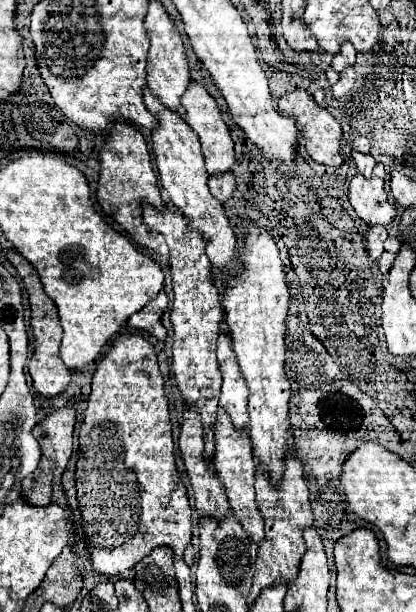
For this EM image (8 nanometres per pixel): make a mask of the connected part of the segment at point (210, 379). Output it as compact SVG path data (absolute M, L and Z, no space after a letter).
M143 202L143 222L161 232L169 246L171 256L171 274L173 274L173 310L171 310L171 324L175 330L173 336L173 372L177 386L189 406L195 406L201 414L205 426L205 458L213 458L215 454L215 422L217 422L217 404L219 404L219 390L221 390L221 372L215 356L217 336L219 336L219 322L225 316L225 308L219 300L217 286L211 276L211 262L205 254L205 238L199 230L189 228L189 220L175 208L155 208Z

